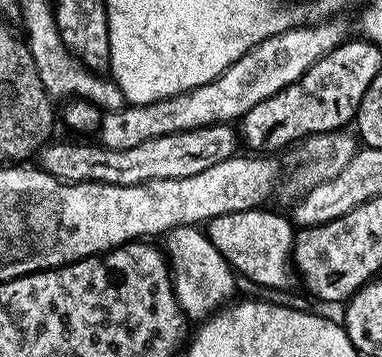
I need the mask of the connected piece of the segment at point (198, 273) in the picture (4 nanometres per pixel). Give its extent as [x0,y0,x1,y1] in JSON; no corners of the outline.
[166,227,237,322]

